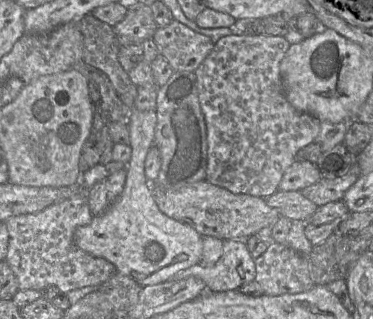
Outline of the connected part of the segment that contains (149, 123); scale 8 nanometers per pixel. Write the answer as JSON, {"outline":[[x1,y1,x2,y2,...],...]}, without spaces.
{"outline":[[130,109,128,128,132,155,127,164,124,189,106,212,94,216,89,224,76,228,73,234,74,243,81,250,111,262,115,265,118,273,131,277,142,287,166,282,180,271,199,264,203,251,203,237,189,225,163,214,153,198,151,181,145,175,145,160,149,149,155,143,156,127,156,111]]}

